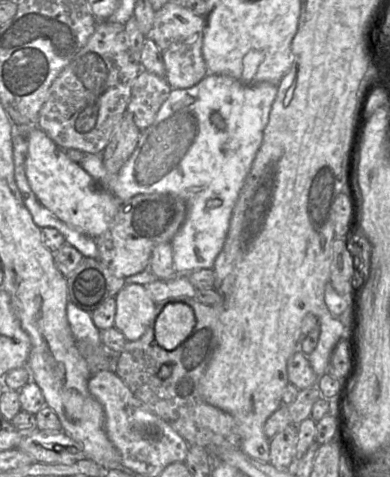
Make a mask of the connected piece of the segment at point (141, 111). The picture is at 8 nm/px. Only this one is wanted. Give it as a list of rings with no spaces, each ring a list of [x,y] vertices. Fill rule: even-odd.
[[[141,70],[136,77],[126,111],[131,113],[137,127],[143,131],[155,120],[172,87],[165,77]]]

